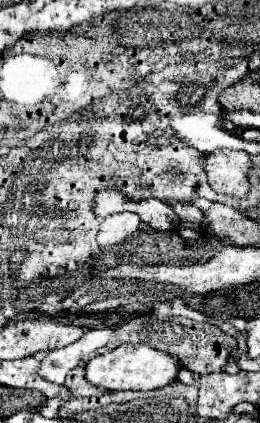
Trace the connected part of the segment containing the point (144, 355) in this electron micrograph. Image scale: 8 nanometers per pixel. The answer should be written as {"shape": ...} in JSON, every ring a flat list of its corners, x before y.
{"shape":[[122,344,106,354,100,354,96,358,92,358,86,364,86,380,98,388,104,390,154,390,154,388,162,388,170,382,174,382,178,378,178,372,182,370,182,362,180,358,150,348,150,346,132,346,132,344]]}

